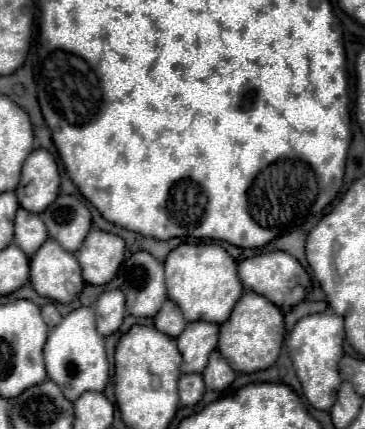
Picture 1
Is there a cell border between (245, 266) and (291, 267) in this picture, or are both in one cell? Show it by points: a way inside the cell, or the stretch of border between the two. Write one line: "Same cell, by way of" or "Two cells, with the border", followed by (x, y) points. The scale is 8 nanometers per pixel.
Same cell, by way of (263, 268), (274, 257)

